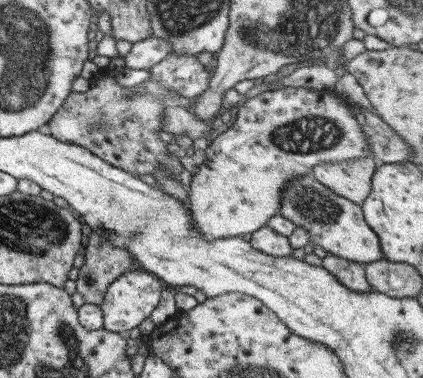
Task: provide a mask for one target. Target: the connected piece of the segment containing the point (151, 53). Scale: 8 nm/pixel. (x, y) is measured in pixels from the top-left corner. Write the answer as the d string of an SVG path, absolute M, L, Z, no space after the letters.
M151 36L145 40L139 40L139 42L132 43L129 51L122 57L124 68L148 70L167 57L169 49L171 49L171 44L161 38Z

